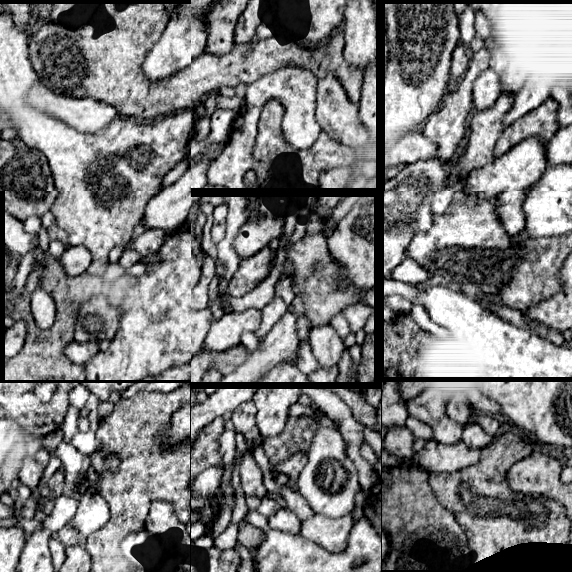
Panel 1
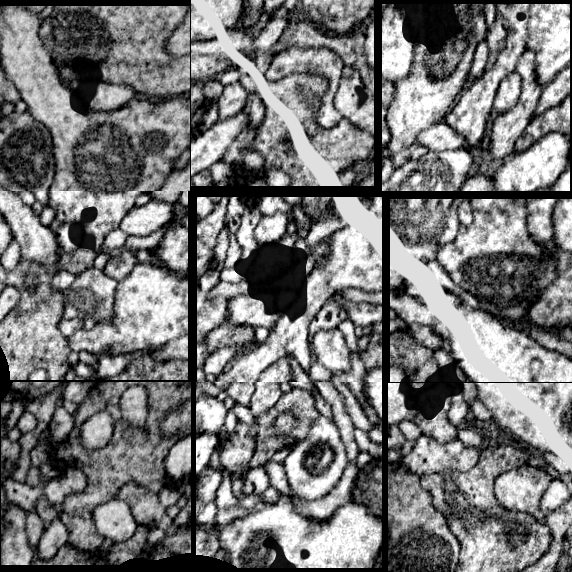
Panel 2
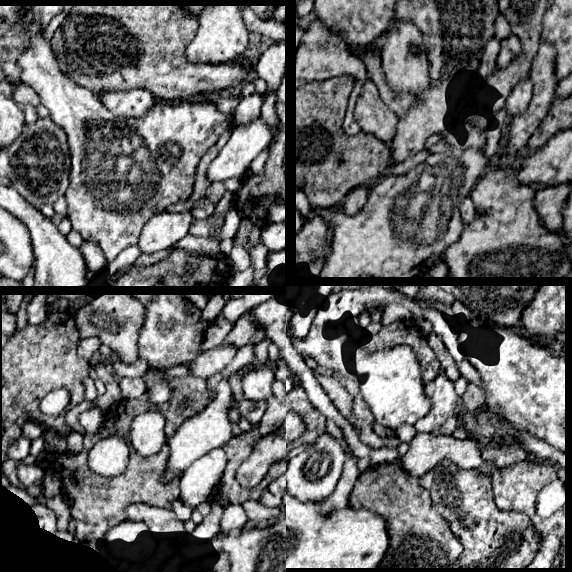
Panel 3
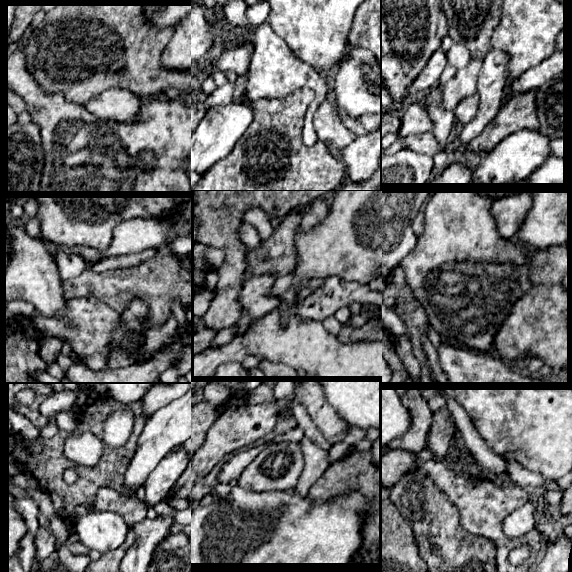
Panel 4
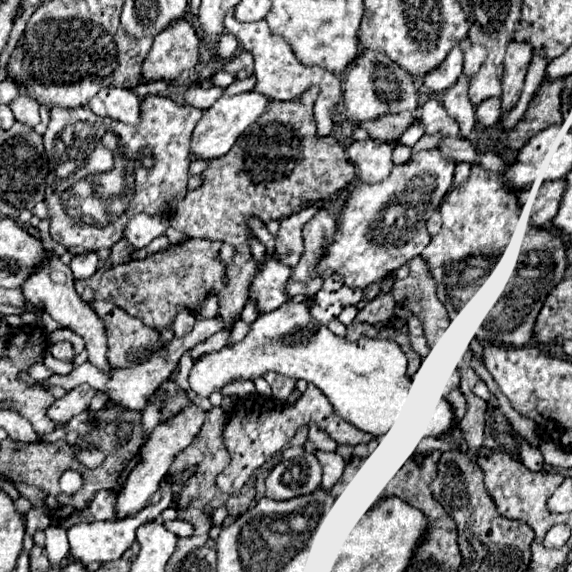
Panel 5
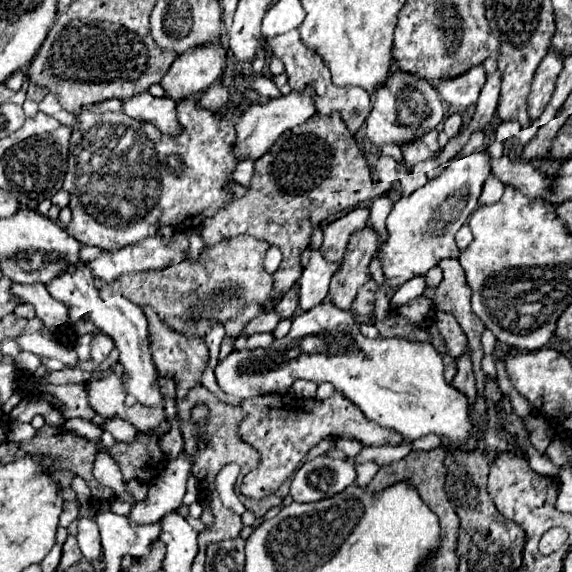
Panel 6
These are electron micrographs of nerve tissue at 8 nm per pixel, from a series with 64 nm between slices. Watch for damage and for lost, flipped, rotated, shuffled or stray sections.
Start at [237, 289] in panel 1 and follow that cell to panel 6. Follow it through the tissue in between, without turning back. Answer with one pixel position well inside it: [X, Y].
[337, 235]

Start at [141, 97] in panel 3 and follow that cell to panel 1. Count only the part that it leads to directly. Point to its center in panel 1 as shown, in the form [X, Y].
[85, 114]

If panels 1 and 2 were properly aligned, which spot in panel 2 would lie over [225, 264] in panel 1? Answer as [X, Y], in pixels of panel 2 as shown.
[240, 250]

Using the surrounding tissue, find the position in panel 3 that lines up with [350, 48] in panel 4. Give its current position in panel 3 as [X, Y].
[397, 29]

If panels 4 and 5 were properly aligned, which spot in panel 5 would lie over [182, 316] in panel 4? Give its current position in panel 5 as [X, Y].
[182, 310]

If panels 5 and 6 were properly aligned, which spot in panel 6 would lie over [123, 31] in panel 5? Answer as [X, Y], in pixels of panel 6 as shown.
[152, 36]

